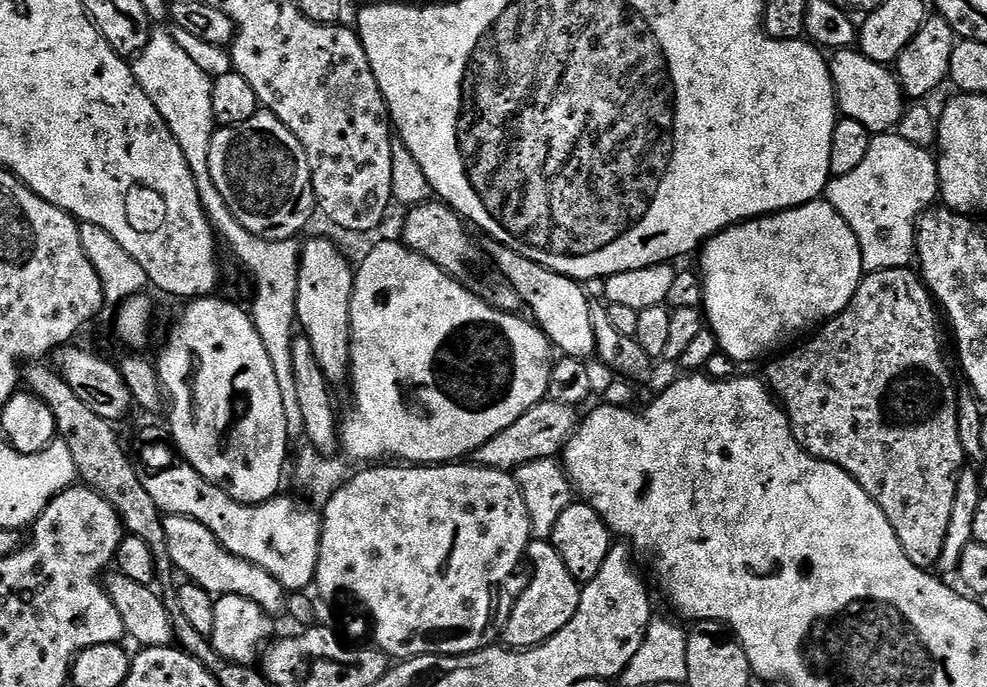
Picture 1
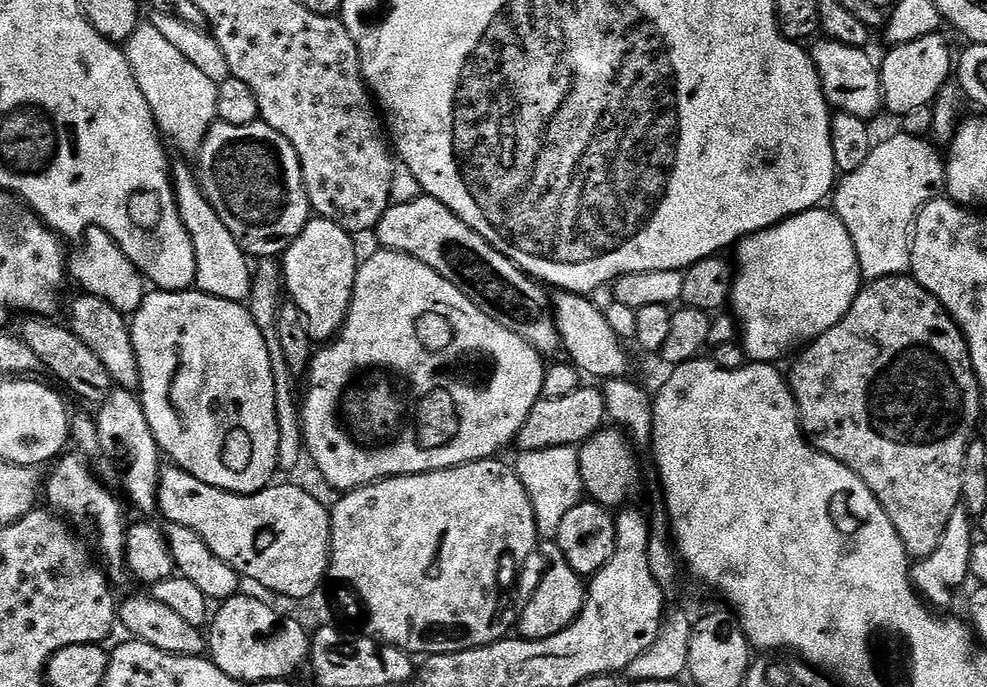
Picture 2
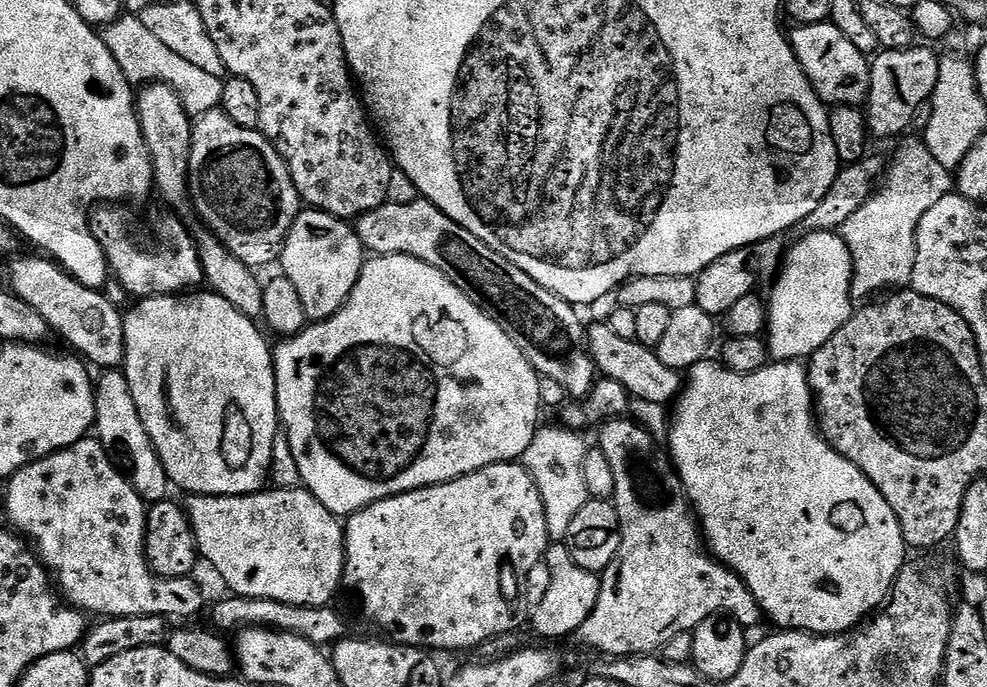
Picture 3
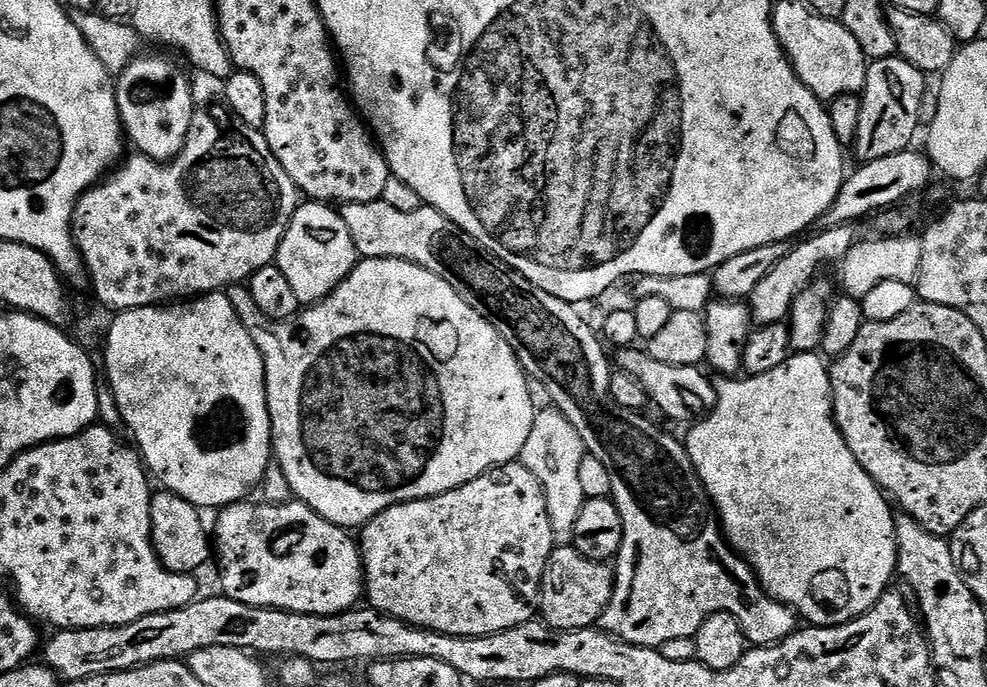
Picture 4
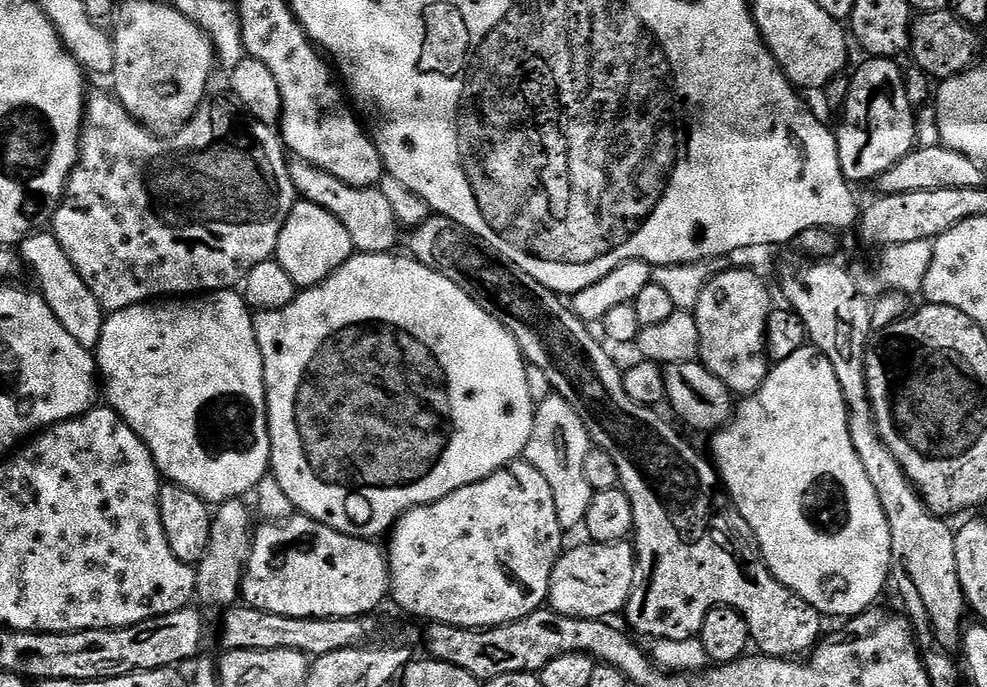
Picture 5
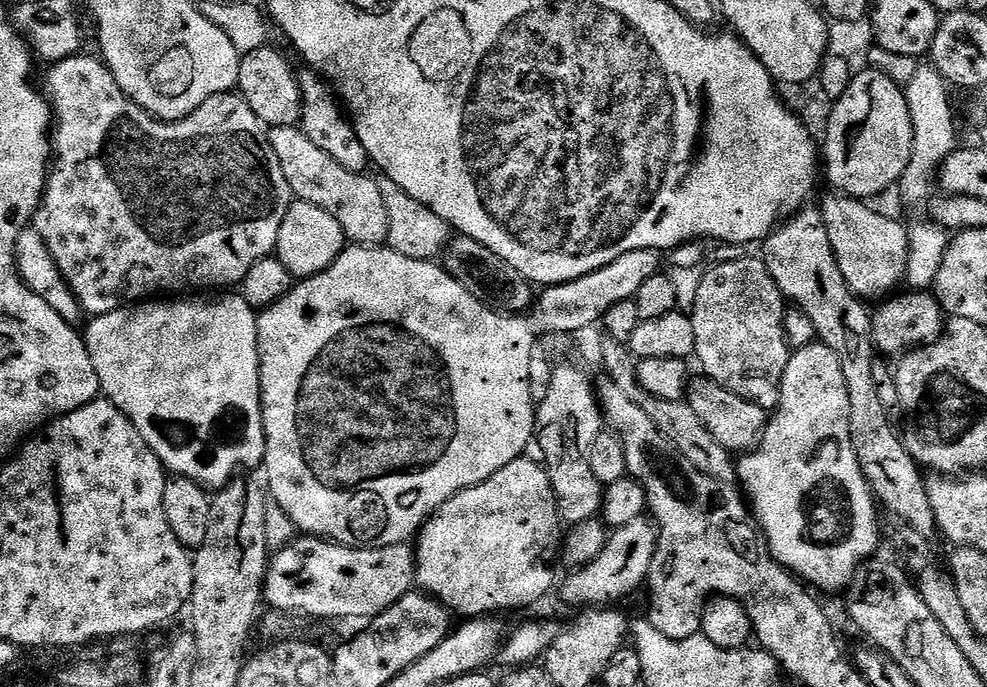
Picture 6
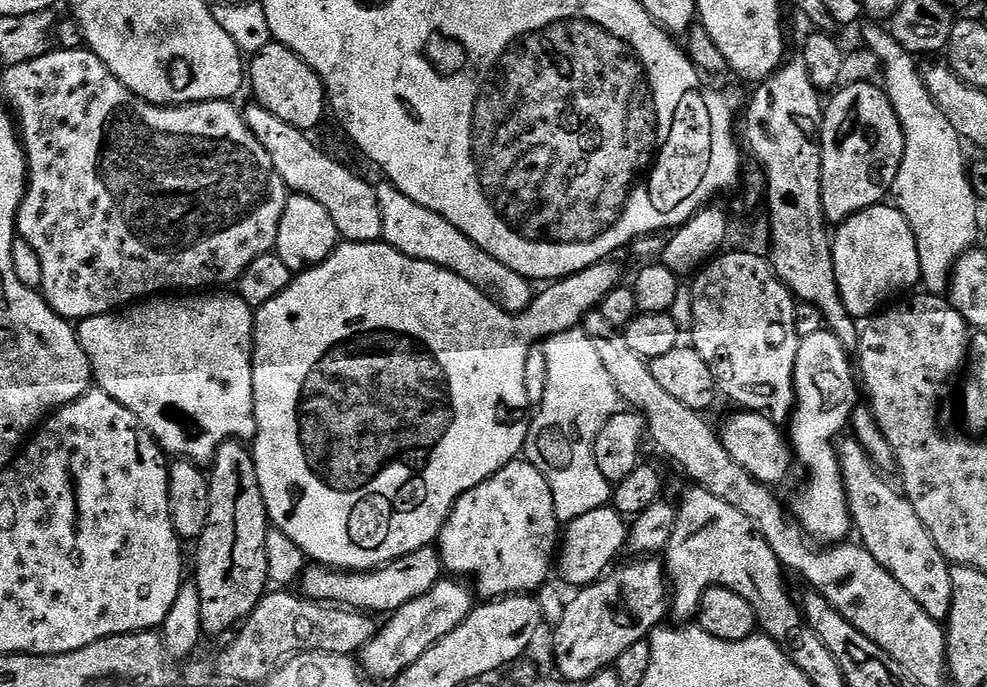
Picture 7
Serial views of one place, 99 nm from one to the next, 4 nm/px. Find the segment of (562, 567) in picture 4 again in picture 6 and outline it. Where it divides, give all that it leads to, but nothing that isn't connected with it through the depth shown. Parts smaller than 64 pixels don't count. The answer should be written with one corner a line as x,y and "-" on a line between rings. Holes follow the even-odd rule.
641,518
634,522
629,522
627,526
611,529
605,545
602,546
601,553
593,561
584,567
577,567
569,571
569,576
559,585
560,592
564,595
564,600
568,604
573,604
576,610
585,606
616,606
619,600
624,600
627,596
632,596
636,591
645,587
650,562
654,562
654,550
656,549
656,533
658,529
651,519

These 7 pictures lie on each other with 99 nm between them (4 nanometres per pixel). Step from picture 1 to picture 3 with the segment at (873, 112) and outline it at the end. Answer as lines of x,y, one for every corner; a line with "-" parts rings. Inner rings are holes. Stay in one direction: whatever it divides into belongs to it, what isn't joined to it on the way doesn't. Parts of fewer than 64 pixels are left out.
832,23
801,24
790,32
792,49
815,90
825,105
851,104
860,106
868,99
868,91
872,85
872,65
869,57
853,46
850,38
838,30

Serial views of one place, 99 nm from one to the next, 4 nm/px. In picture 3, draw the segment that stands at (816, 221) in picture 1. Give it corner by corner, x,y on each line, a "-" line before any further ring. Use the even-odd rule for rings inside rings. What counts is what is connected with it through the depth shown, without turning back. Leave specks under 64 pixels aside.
815,232
797,240
785,252
770,287
772,293
766,296
769,357
776,362
807,361
842,330
854,311
852,259
843,235

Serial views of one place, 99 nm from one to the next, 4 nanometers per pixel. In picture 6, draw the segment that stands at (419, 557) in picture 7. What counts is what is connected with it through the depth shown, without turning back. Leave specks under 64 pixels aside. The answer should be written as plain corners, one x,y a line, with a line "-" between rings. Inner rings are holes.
301,535
299,538
279,549
268,561
268,572
264,575
264,600
269,609
293,614
292,612
301,612
304,616
317,616
320,620
344,620
347,616
381,616
394,602
398,602
407,592
413,591
416,584
416,554
408,544
395,544
385,548
351,548
345,544
338,544
334,540
326,540
318,536

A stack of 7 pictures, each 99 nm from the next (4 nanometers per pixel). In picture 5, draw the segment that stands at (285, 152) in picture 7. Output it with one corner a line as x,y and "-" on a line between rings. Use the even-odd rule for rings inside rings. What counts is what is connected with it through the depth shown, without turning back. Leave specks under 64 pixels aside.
293,159
289,163
288,173
290,174
290,182
300,200
309,200
314,206
322,206
322,210
334,214
334,218
338,218
338,222
342,222
342,226
346,226
346,234
350,234
350,242
357,253
388,254
395,249
392,247
396,244
398,225
390,210
390,202
386,202
386,194
382,194
379,187
346,186
346,182
338,182
338,178
334,178
334,174
326,174
326,170
318,170
318,166
310,166
305,160

